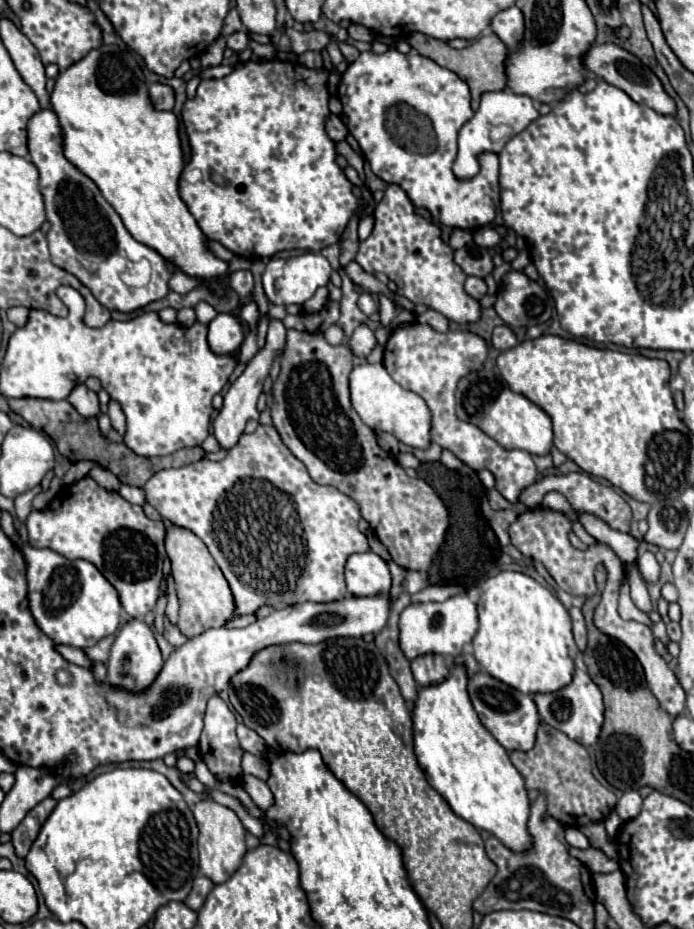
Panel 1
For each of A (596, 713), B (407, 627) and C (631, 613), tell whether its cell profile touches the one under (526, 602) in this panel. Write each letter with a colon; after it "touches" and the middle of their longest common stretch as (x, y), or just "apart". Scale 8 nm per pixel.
A: touches (561, 686)
B: touches (477, 619)
C: apart

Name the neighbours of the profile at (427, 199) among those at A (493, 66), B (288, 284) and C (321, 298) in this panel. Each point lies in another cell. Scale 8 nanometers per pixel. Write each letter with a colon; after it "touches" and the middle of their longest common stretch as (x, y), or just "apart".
A: touches (451, 71)
B: apart
C: apart

